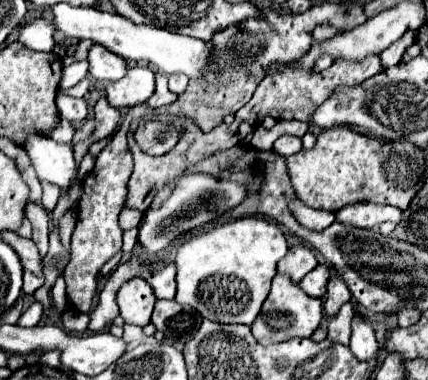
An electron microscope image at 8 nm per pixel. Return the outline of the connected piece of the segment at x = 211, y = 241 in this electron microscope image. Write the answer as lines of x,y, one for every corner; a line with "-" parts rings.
247,216
207,226
185,240
175,256
179,304
189,304
203,318
219,324
251,324
265,302
277,262
287,254
287,240
273,220

